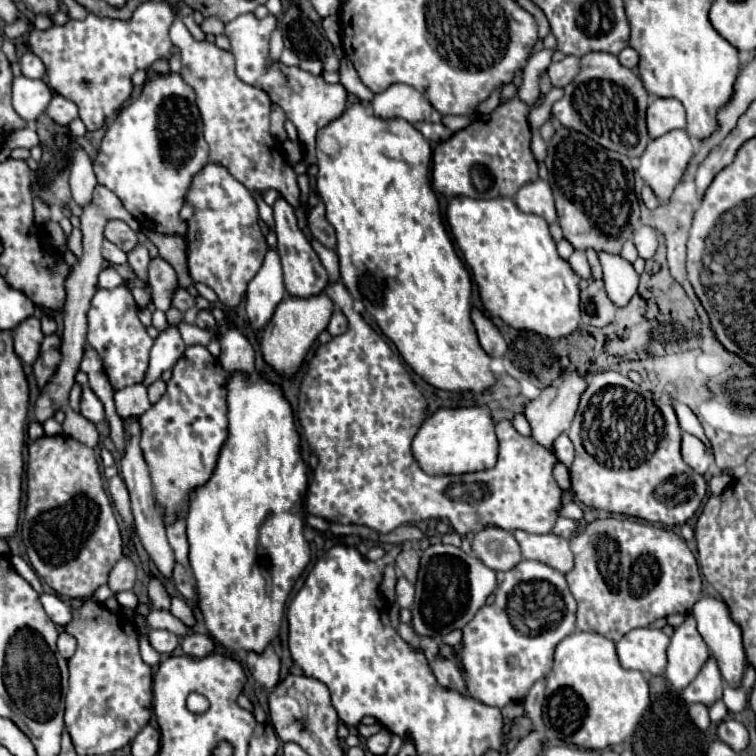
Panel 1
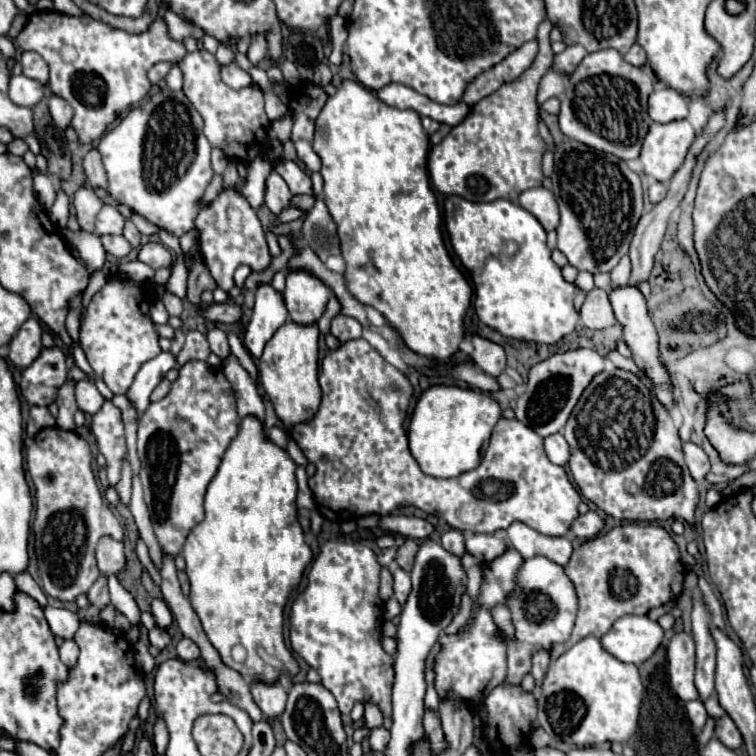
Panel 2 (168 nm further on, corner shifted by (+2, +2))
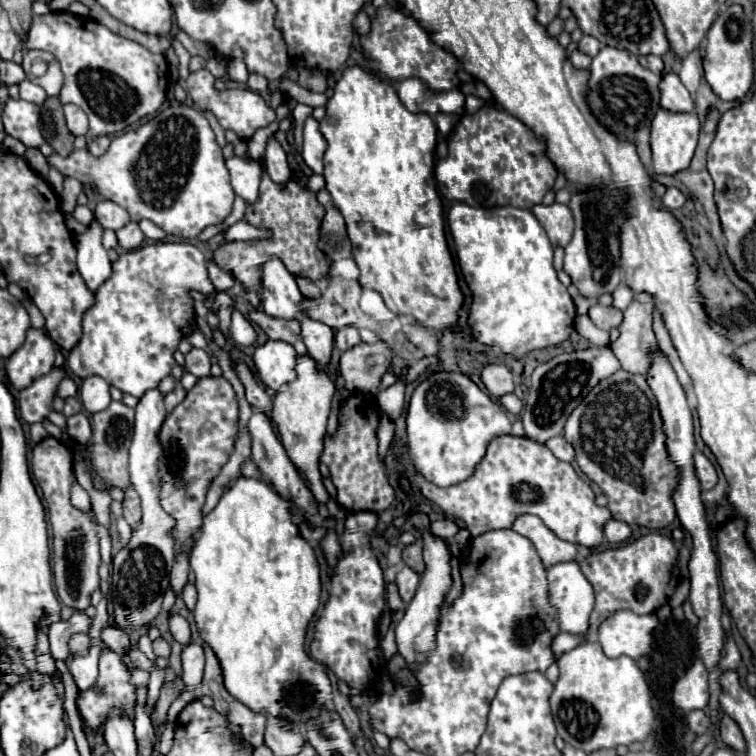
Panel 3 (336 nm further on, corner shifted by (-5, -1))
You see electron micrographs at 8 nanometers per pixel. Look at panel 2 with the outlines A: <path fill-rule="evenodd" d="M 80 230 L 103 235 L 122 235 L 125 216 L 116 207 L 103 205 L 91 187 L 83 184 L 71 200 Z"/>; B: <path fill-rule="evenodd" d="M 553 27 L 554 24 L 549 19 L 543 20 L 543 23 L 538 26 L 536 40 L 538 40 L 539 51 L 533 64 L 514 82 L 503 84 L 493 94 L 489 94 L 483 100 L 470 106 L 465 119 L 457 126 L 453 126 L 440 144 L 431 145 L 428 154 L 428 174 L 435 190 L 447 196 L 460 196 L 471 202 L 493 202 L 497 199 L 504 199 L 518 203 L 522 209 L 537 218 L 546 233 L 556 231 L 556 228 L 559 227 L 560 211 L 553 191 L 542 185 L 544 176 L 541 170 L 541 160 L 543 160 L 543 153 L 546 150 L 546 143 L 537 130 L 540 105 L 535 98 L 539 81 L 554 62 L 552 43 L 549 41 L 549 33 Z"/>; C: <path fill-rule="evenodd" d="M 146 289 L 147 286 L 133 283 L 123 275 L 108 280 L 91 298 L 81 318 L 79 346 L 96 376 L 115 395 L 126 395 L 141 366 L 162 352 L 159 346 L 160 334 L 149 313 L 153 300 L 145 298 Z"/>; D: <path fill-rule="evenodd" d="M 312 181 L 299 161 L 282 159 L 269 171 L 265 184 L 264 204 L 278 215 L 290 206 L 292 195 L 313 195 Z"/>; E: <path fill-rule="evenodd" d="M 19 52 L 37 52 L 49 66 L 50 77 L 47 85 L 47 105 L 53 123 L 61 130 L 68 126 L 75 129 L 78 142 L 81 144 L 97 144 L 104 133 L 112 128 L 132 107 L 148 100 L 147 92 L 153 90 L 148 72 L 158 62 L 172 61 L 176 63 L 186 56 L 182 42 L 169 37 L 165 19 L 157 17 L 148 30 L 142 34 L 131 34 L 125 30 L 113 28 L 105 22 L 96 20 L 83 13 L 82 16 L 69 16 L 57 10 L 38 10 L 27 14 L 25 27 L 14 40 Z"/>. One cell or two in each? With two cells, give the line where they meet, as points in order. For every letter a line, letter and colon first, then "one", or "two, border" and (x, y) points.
A: two, border (103, 205), (96, 213), (94, 223), (94, 230), (96, 232)
B: two, border (542, 185), (526, 189), (518, 197), (518, 202)
C: one
D: two, border (273, 167), (286, 183), (291, 195)
E: two, border (49, 94), (62, 97), (72, 108), (70, 125)

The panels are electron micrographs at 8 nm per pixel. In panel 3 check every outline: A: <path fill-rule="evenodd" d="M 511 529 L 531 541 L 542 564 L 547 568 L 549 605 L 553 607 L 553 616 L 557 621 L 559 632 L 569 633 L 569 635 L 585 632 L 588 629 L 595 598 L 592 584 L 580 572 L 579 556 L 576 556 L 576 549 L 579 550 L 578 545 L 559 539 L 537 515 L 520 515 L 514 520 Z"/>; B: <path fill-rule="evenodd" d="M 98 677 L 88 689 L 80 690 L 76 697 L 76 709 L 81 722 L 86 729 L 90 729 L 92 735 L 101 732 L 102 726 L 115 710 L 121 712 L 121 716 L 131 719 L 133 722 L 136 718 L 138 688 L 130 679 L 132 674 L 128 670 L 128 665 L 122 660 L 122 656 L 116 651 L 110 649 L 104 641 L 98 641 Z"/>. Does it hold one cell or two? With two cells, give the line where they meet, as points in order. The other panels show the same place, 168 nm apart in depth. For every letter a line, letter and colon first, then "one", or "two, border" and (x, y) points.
A: two, border (577, 559), (556, 562), (547, 568)
B: one

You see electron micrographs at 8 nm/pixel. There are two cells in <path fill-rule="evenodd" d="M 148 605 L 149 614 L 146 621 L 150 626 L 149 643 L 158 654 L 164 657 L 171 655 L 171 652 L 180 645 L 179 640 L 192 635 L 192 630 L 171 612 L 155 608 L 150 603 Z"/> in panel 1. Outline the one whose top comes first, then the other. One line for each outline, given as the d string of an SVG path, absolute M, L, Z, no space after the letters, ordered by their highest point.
M148 603L148 605L149 614L146 616L146 621L150 629L169 630L169 632L173 632L173 634L178 636L179 639L192 635L191 628L183 624L183 622L176 616L173 616L171 612L155 608L155 606L150 603Z
M149 629L148 640L151 647L162 656L171 655L180 644L179 637L164 629Z

